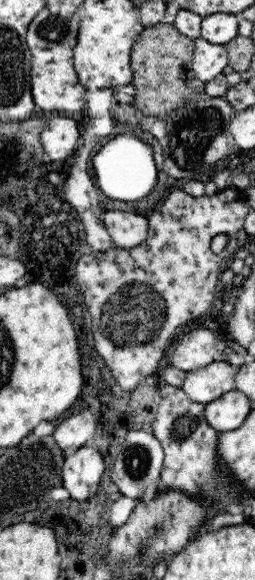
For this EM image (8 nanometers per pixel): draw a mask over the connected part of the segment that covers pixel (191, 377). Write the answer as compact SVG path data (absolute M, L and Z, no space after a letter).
M217 360L203 368L186 372L182 390L191 400L209 404L219 396L236 389L234 378L239 367Z

